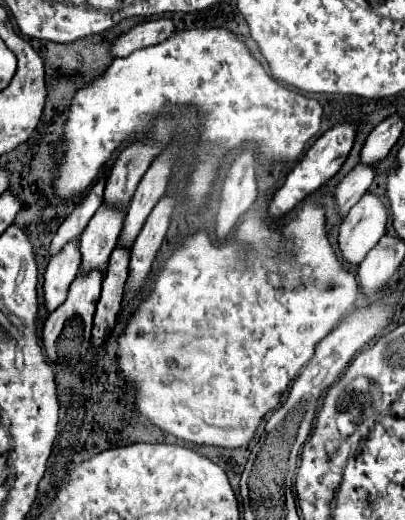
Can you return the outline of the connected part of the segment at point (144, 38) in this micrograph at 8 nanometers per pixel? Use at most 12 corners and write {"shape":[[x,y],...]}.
{"shape":[[171,19],[139,23],[113,43],[115,57],[163,43],[173,35]]}

